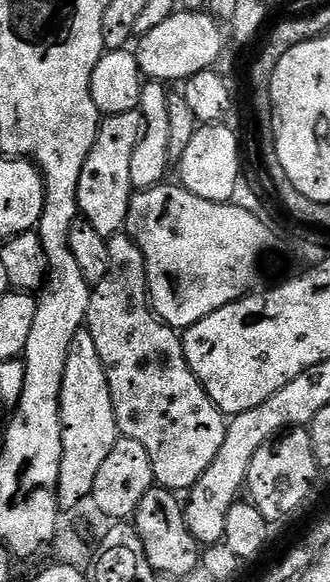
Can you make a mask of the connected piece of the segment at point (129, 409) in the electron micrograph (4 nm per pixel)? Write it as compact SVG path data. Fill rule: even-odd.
M120 232L107 238L107 247L109 272L105 272L105 280L92 289L85 329L93 336L93 344L97 344L97 356L101 356L101 364L109 380L109 392L120 435L137 440L137 444L149 452L153 476L162 489L187 492L193 484L197 484L197 480L201 480L205 468L213 464L221 443L225 441L228 419L215 407L189 368L183 351L183 339L176 327L167 325L156 315L149 301L147 265L139 245L131 239L130 234Z

